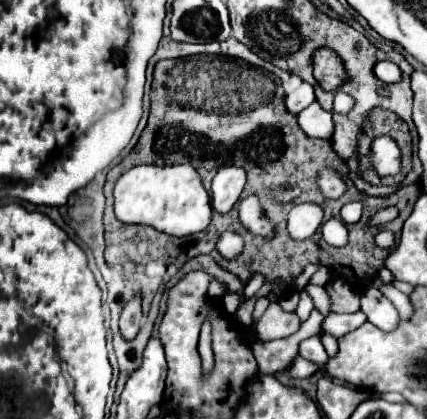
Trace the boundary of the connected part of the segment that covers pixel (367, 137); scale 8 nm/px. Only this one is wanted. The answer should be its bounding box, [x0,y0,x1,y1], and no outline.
[359,110,411,186]

